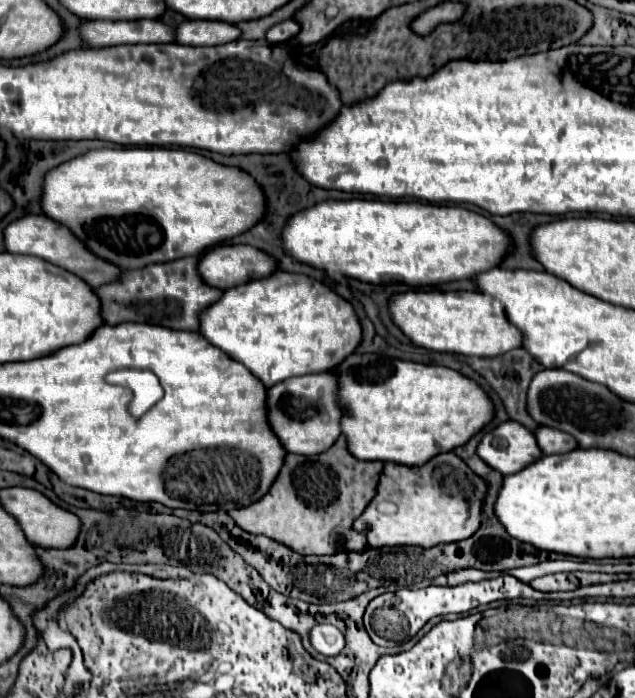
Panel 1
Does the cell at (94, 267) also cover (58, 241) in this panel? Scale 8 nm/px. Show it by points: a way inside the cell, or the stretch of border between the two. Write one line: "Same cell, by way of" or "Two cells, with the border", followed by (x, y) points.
Same cell, by way of (77, 250)

